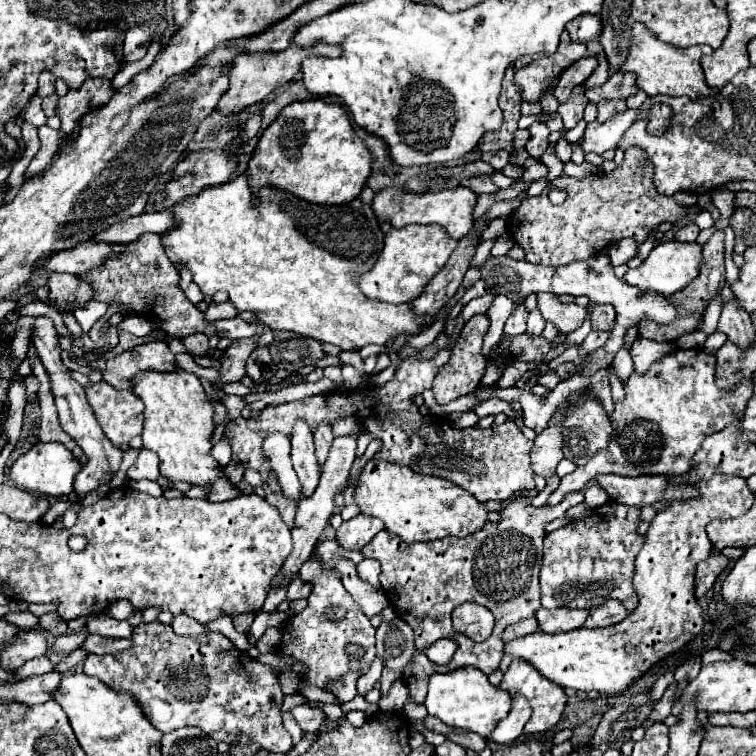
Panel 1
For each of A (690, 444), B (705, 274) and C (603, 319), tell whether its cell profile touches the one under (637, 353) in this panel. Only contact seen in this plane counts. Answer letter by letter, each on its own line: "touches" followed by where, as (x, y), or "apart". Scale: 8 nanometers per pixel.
A: touches (654, 363)
B: touches (655, 340)
C: apart

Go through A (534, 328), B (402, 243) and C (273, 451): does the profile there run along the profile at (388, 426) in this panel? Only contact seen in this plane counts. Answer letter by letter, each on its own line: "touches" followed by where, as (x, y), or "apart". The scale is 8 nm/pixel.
A: apart
B: apart
C: touches (271, 466)

